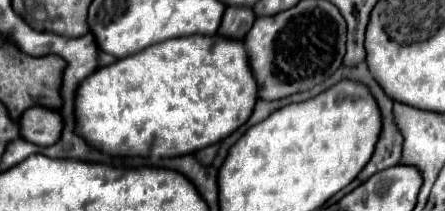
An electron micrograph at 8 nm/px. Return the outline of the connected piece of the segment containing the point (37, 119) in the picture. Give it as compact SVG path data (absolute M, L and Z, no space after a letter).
M29 108L21 116L21 138L37 146L51 146L61 138L63 116L57 110Z

